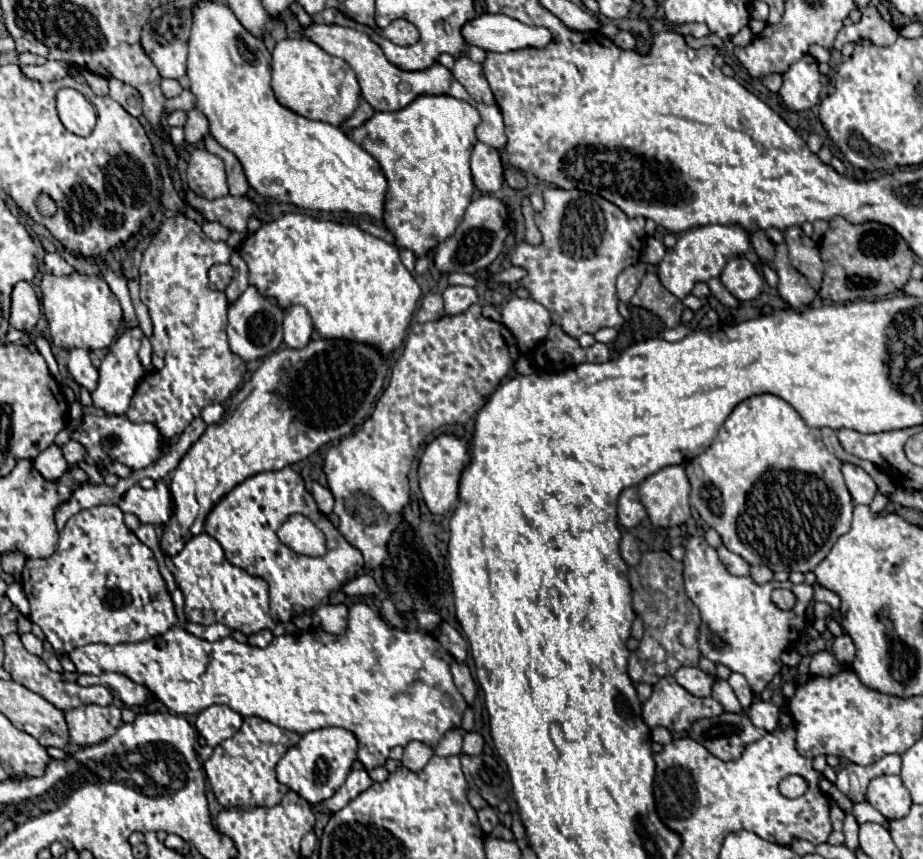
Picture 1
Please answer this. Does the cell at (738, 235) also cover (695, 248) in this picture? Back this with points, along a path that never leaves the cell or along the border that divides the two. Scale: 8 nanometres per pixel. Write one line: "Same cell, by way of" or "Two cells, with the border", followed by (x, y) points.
Same cell, by way of (708, 233), (697, 243)

